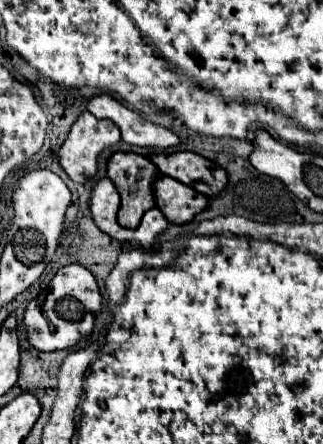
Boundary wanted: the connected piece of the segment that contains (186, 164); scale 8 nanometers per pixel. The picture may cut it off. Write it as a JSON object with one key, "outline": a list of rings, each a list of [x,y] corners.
{"outline":[[[181,151],[173,155],[151,155],[151,161],[163,175],[177,179],[207,197],[217,197],[227,187],[227,173],[221,171],[217,163],[197,153]]]}

